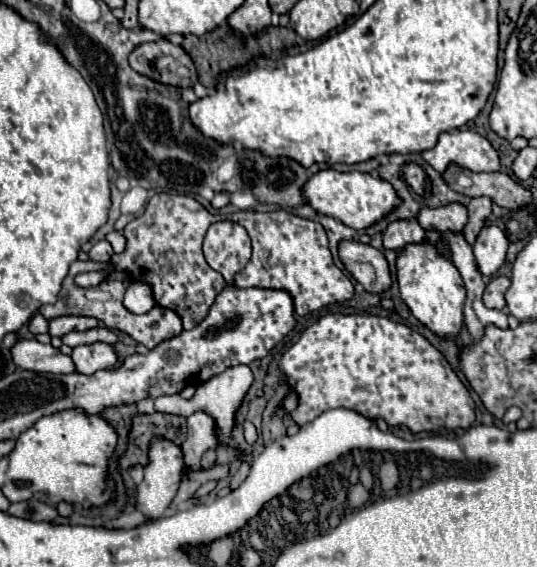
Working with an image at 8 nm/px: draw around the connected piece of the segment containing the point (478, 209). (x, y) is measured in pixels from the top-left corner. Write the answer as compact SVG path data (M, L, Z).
M474 197L470 199L470 203L466 205L468 209L468 223L464 227L464 237L466 241L472 245L476 235L480 233L480 229L486 225L490 213L492 213L492 201L486 199L486 197Z

